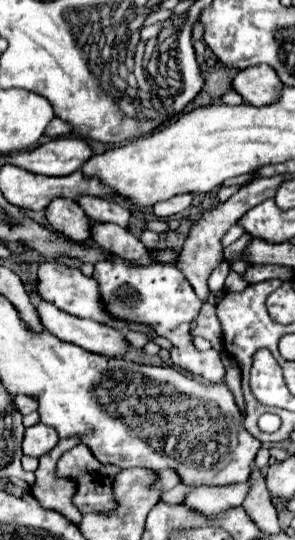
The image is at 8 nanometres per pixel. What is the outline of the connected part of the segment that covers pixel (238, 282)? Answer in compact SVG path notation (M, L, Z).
M230 270L228 278L226 278L226 290L228 290L228 292L240 292L240 290L244 290L246 286L248 286L248 282L246 282L240 274L236 274L234 270Z

